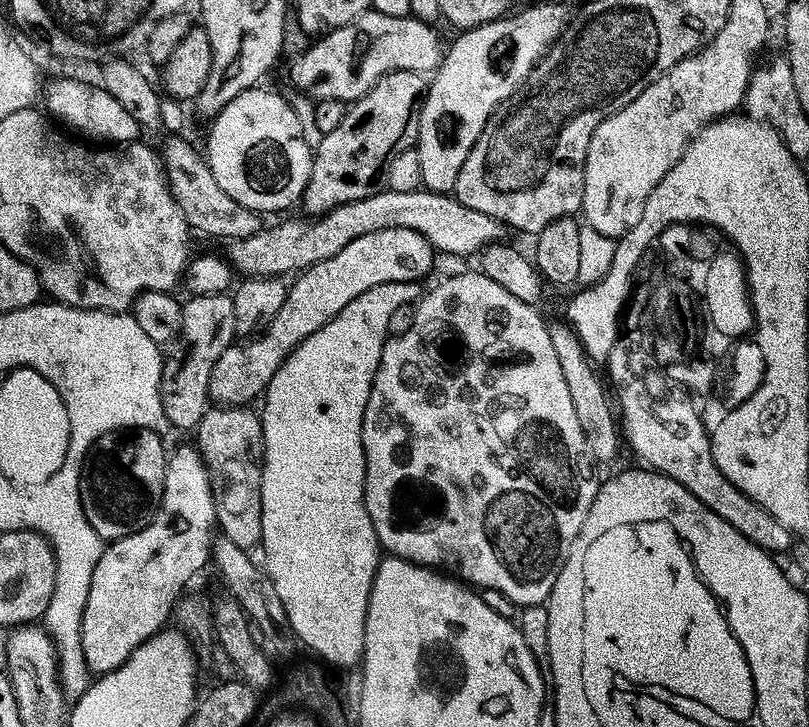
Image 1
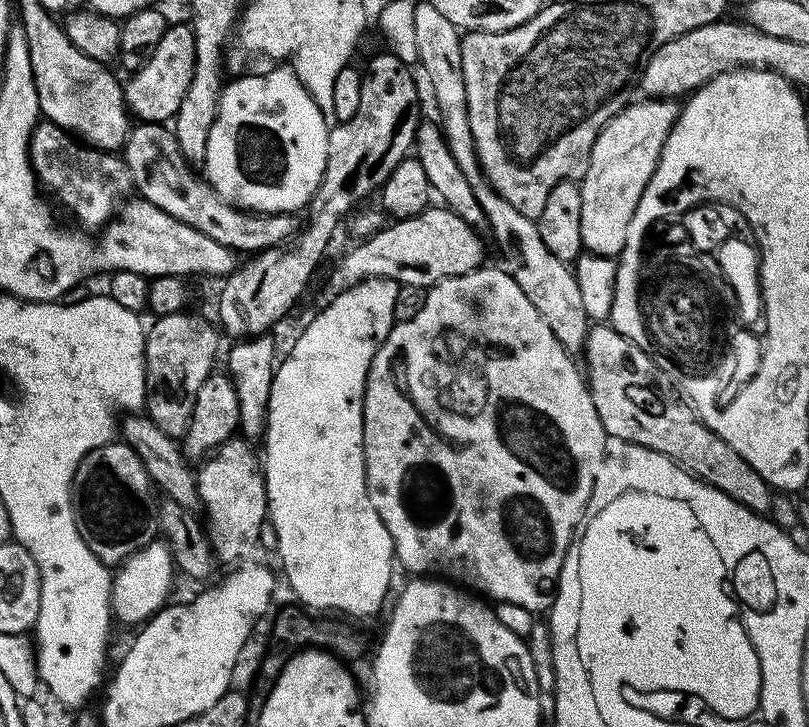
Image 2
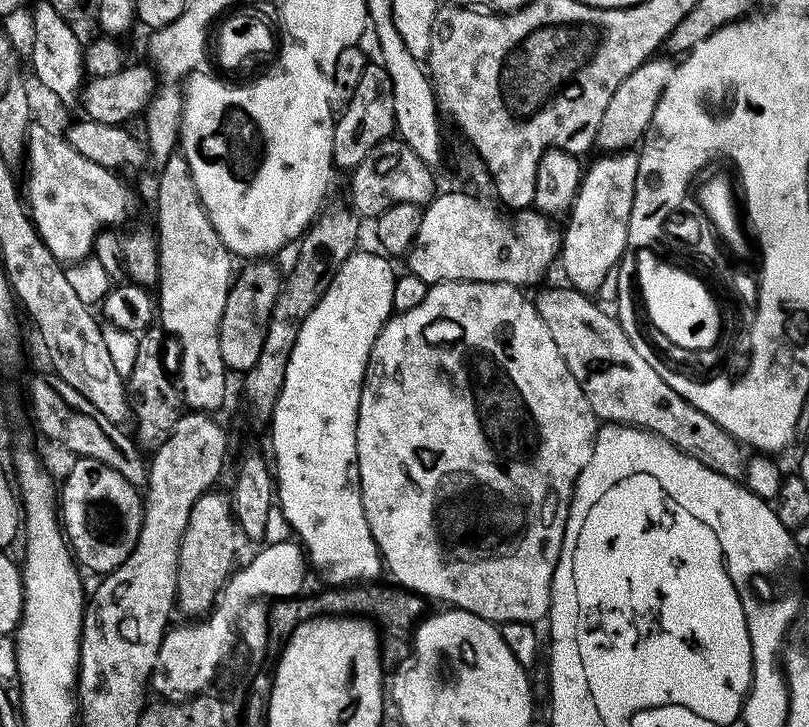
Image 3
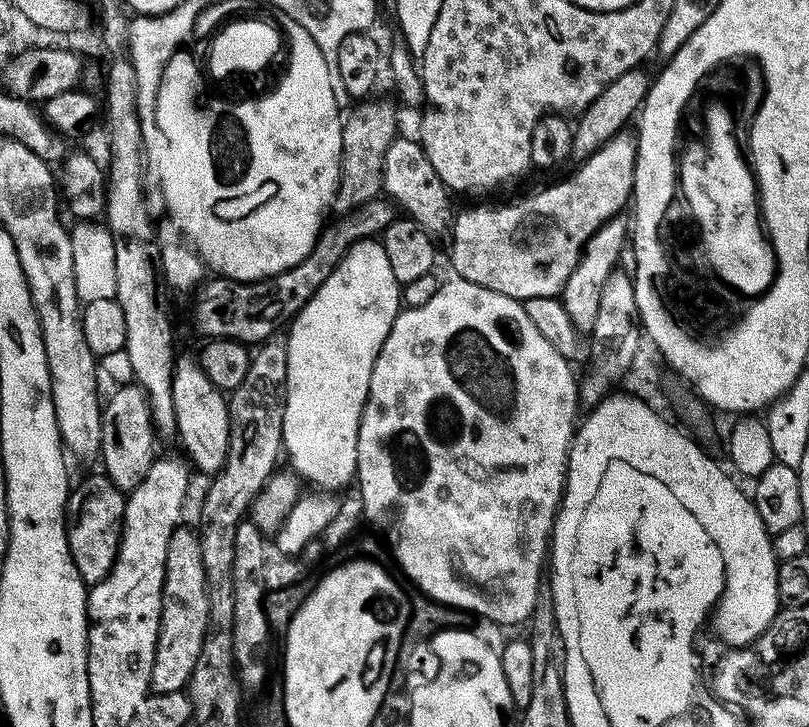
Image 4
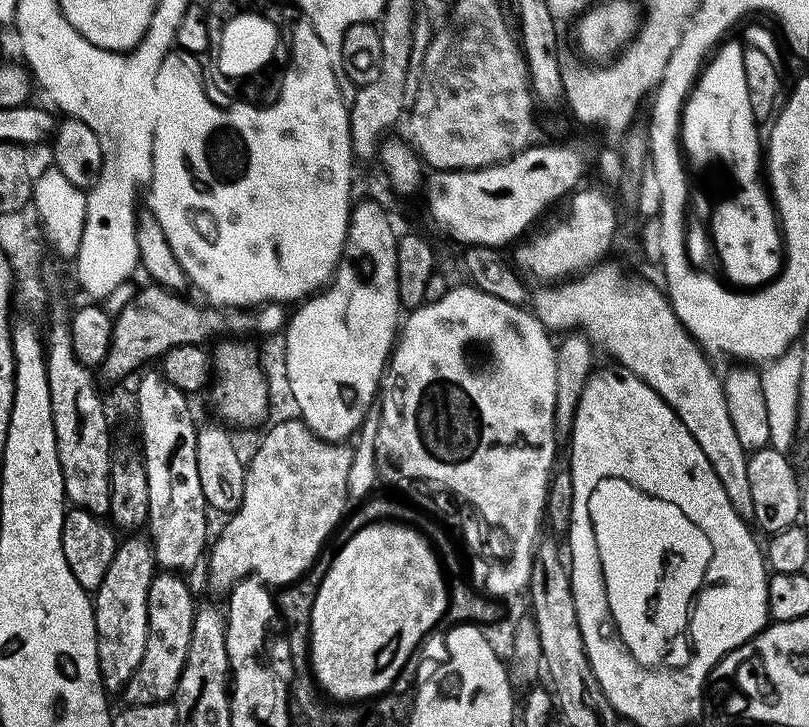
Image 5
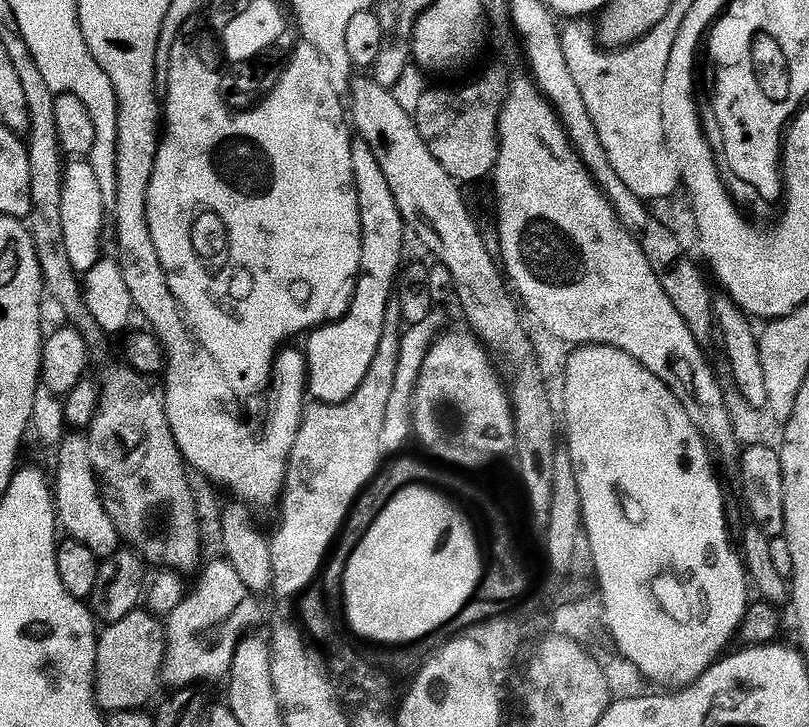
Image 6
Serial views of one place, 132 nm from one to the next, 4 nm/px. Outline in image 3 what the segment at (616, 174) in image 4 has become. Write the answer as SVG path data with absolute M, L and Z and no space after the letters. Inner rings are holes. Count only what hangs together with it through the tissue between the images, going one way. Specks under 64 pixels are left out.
M653 58L642 66L635 68L626 78L622 78L622 86L614 90L606 105L606 114L602 114L602 122L598 122L598 134L595 147L604 154L615 154L632 150L643 141L650 122L654 118L654 110L658 106L658 98L662 98L662 90L666 90L666 82L670 82L673 61L668 58ZM444 192L432 197L428 201L426 207L423 209L424 217L422 218L422 226L418 226L418 234L416 240L412 244L412 249L406 254L407 271L413 272L418 278L422 278L422 282L426 282L429 286L433 284L442 284L449 280L471 280L474 284L515 284L517 286L525 286L524 284L536 284L548 272L548 267L554 264L554 261L560 254L560 241L562 239L562 232L559 227L555 228L555 223L550 222L549 217L545 216L543 212L535 210L528 210L523 213L524 216L517 222L516 228L511 228L502 217L496 216L496 212L492 208L487 208L480 200L475 200L472 196L467 196L464 192Z

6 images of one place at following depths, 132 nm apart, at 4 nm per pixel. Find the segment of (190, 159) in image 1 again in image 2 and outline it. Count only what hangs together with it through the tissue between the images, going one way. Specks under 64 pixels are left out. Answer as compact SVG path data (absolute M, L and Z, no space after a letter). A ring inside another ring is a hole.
M137 123L125 138L122 159L139 199L178 218L178 222L186 222L186 226L194 226L194 230L206 234L206 238L222 242L222 246L237 254L255 254L263 248L278 246L302 227L301 217L290 212L250 212L235 204L227 204L207 179L196 180L193 165L182 154L176 133L167 123Z

